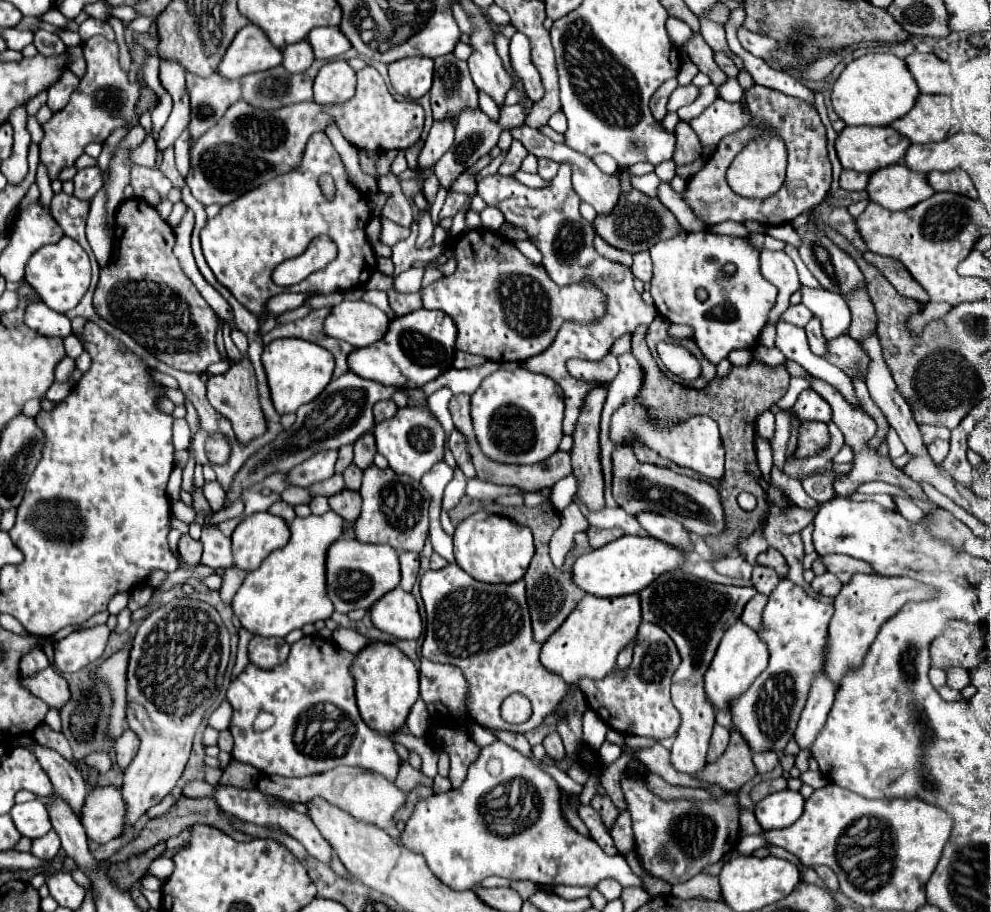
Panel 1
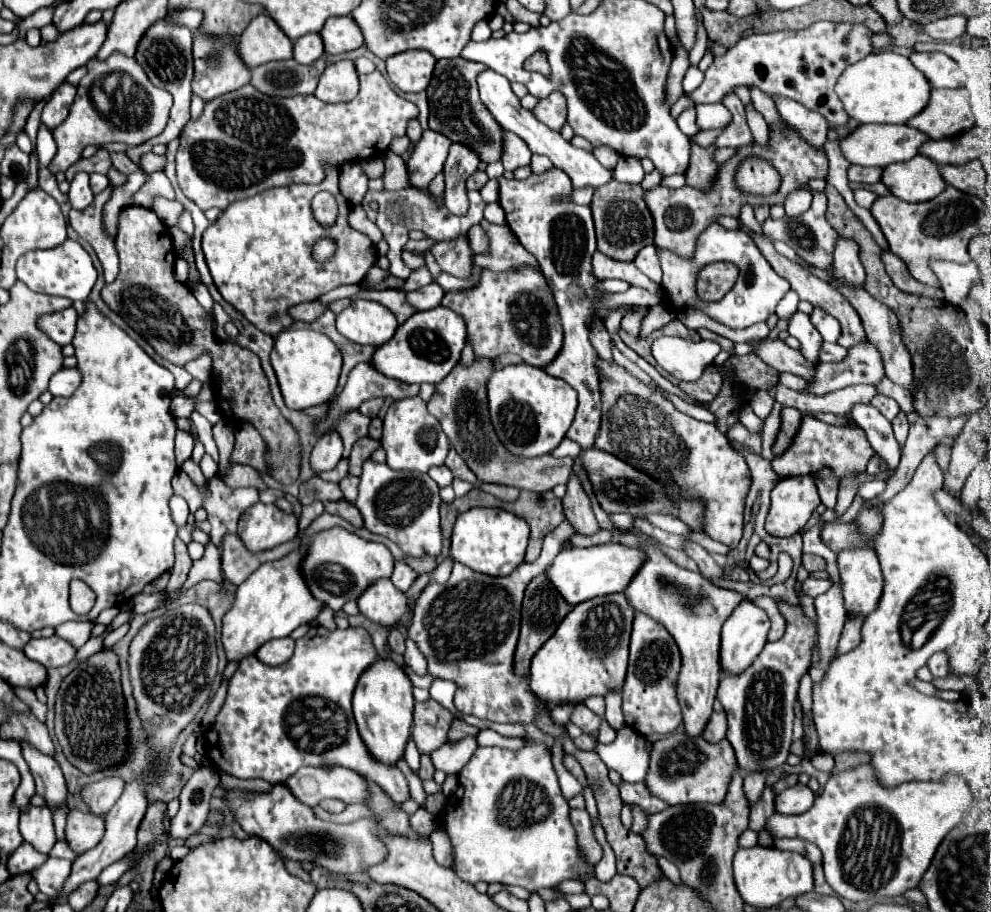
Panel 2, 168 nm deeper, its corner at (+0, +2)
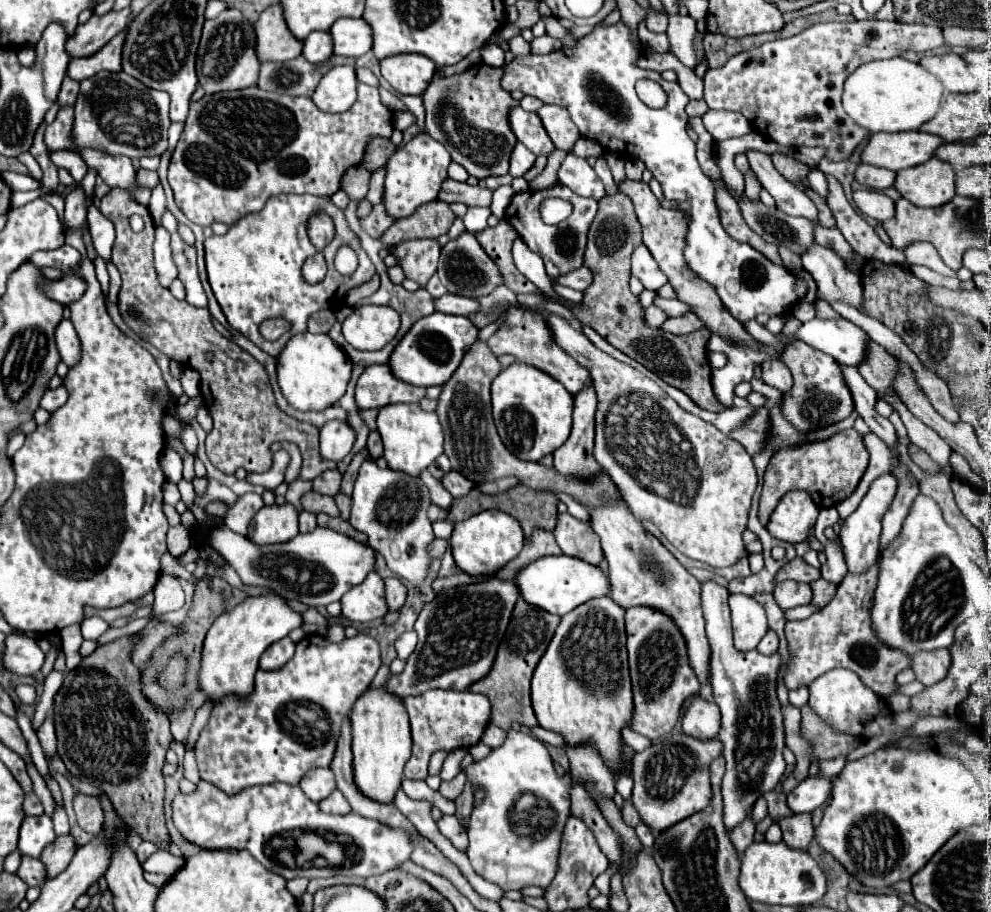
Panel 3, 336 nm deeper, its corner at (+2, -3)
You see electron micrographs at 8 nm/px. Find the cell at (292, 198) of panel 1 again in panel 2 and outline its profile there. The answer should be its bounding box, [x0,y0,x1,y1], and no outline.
[202,165,378,335]

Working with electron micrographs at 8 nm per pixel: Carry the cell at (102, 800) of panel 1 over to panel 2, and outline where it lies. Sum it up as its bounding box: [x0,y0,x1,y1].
[66,809,104,853]

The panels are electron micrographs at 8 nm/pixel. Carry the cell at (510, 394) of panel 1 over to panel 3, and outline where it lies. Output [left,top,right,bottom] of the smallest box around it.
[492,362,574,462]

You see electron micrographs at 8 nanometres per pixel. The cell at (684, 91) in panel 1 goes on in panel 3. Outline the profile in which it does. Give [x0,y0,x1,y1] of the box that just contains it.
[704,20,944,162]

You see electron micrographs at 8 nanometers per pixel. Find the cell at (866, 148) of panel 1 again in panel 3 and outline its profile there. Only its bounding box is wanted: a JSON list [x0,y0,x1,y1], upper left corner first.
[862,130,942,172]

